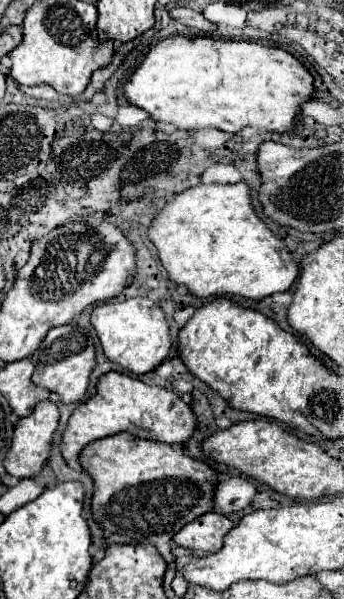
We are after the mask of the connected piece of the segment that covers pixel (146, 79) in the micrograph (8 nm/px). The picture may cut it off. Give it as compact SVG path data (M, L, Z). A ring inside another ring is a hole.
M170 36L144 56L142 64L124 84L124 98L146 110L154 120L170 122L178 130L202 130L218 128L222 132L236 134L244 126L252 126L268 132L288 132L294 124L294 116L302 102L312 98L312 74L286 50L274 46L262 46L256 42L236 42L236 40L214 40L214 38L184 38Z

